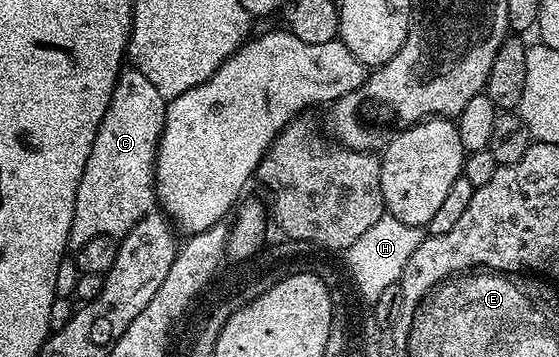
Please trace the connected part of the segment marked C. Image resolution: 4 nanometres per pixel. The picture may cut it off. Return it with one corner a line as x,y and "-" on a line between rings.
132,69
117,77
107,113
95,133
79,189
75,193
75,217
71,217
69,247
87,245
94,237
126,235
137,222
154,210
153,165
157,161
157,142
165,124
166,100
143,77

